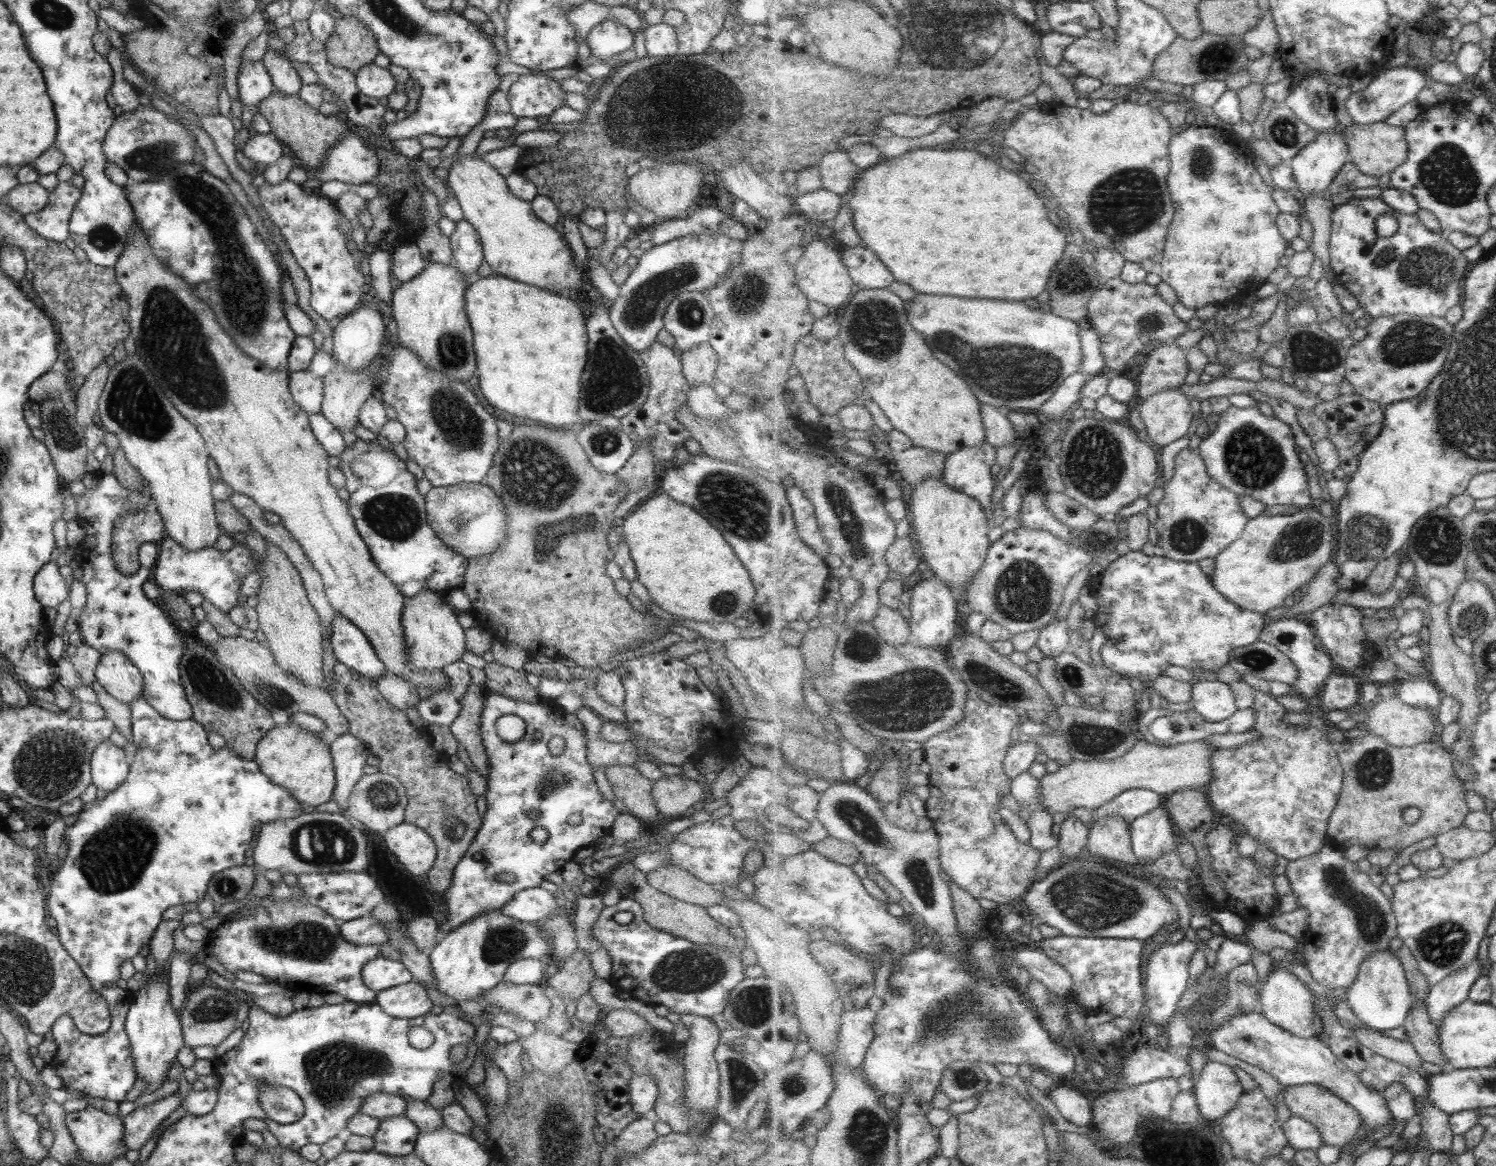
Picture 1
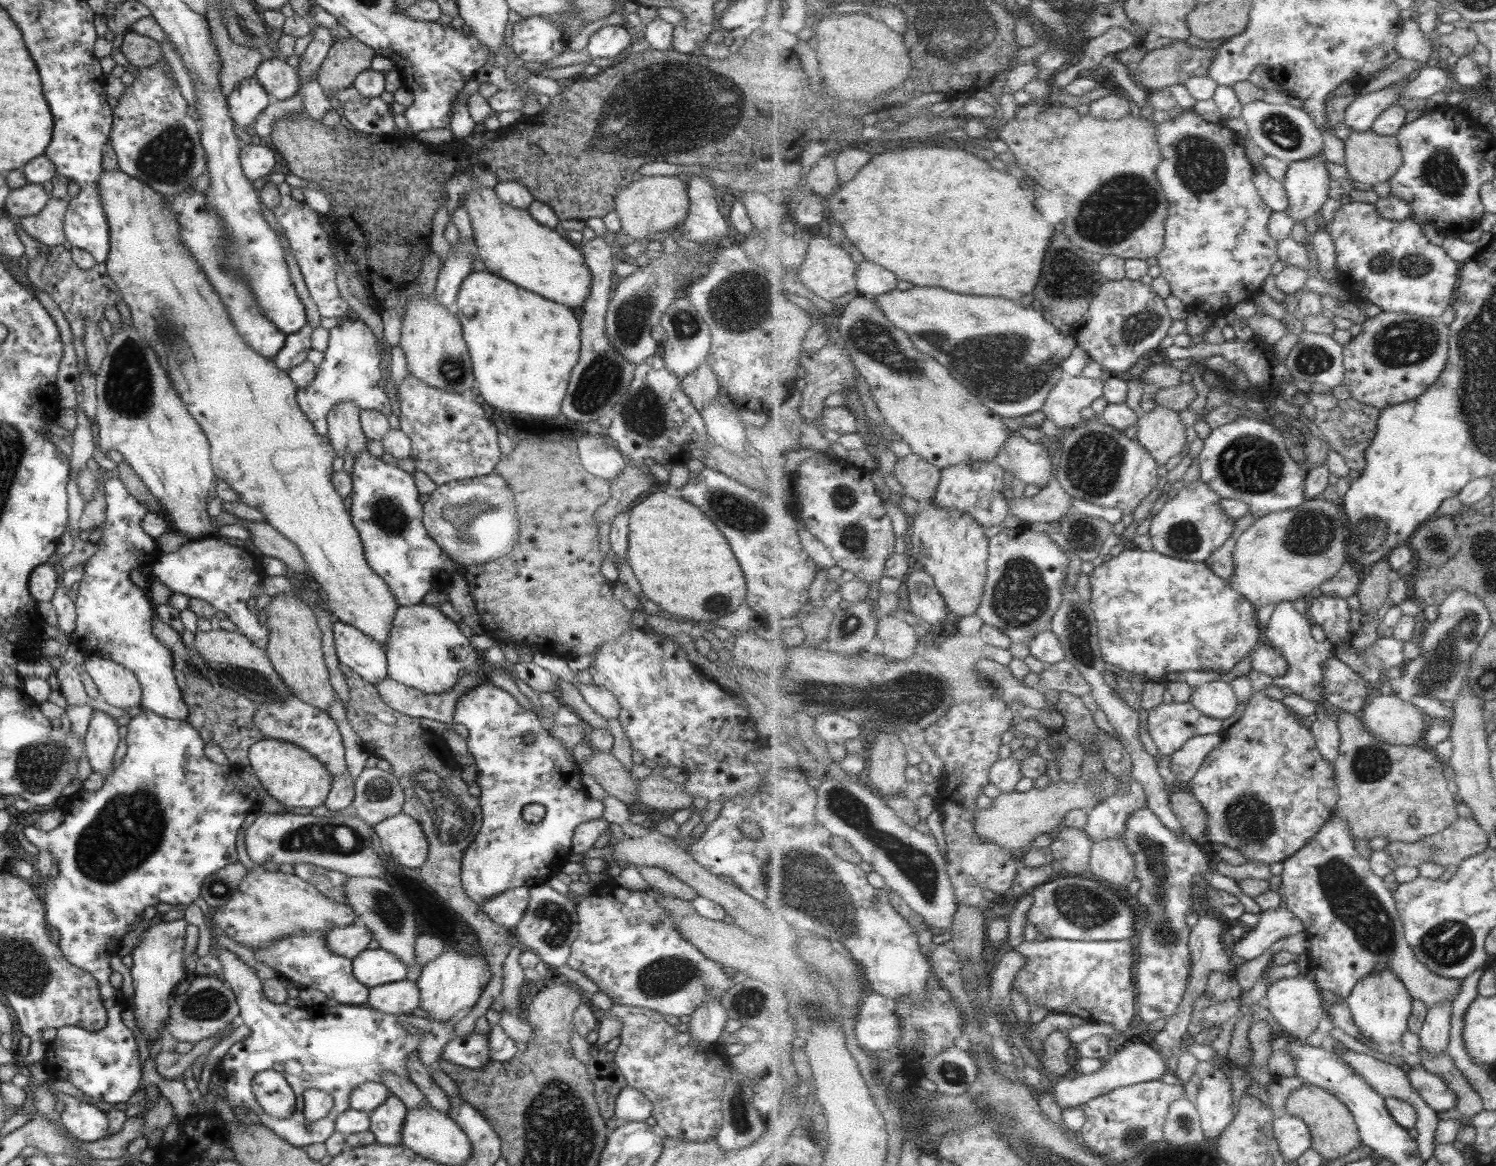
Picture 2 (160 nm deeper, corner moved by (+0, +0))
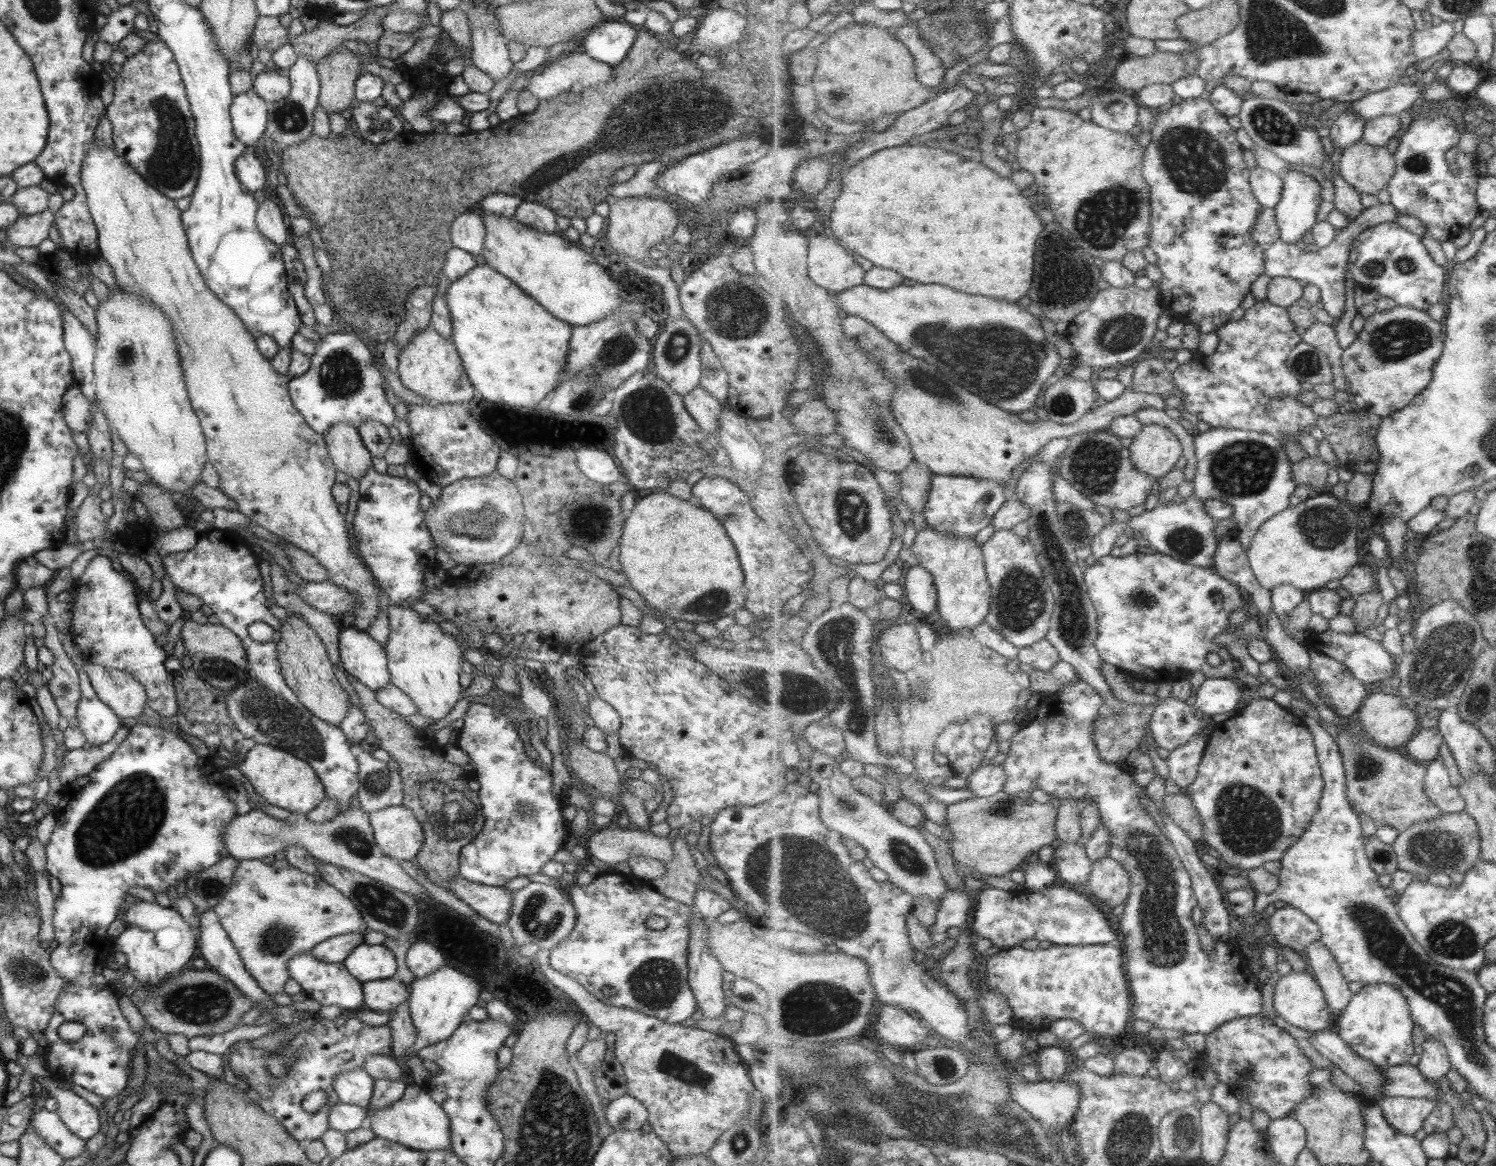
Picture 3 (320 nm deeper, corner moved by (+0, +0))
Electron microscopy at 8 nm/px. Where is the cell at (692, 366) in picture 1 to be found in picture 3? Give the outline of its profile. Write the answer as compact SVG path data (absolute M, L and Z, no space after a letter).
M696 386L691 392L682 396L682 403L689 416L703 432L713 436L718 434L717 417L722 408L715 397Z

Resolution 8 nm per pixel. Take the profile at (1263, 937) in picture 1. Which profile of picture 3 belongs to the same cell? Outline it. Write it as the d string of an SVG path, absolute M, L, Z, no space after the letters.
M1312 942L1301 954L1316 977L1333 1014L1341 1018L1354 996L1355 987L1347 983L1336 956L1321 942Z

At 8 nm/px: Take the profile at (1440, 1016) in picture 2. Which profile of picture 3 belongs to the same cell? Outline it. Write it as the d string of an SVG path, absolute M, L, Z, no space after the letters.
M1427 1039L1422 1048L1423 1052L1418 1068L1429 1080L1440 1086L1442 1078L1447 1076L1447 1072L1452 1068L1447 1046L1440 1040Z

